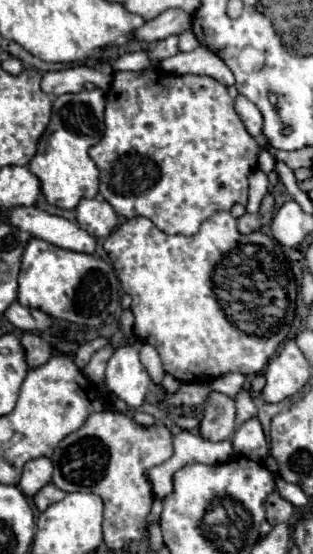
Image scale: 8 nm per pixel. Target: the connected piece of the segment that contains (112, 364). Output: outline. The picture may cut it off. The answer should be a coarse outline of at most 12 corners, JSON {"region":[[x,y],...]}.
{"region":[[140,340],[116,348],[106,366],[108,390],[132,408],[152,382]]}

